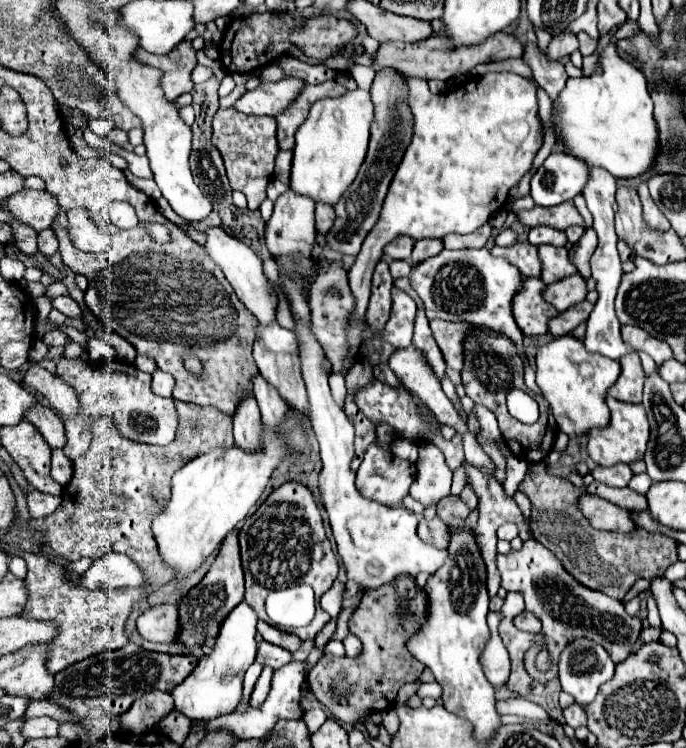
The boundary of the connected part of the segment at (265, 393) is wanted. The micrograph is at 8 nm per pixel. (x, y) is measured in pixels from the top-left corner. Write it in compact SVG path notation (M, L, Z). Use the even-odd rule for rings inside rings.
M261 374L253 376L253 392L259 402L265 426L269 426L269 428L277 426L281 422L281 416L285 414L285 404L281 400L279 392L267 380L263 380Z

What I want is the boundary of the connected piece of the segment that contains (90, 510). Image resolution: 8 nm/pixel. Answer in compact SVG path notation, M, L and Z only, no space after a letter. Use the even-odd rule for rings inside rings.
M177 400L175 408L179 412L179 430L177 438L167 446L147 446L125 440L105 416L97 416L97 420L89 422L93 440L89 450L73 460L73 478L63 488L63 504L53 516L47 516L37 524L45 530L41 544L49 544L59 556L65 556L71 562L83 556L99 558L111 550L123 552L133 562L141 564L149 586L159 586L173 578L173 568L169 568L157 552L151 522L157 512L165 508L165 502L169 502L171 476L199 452L207 452L211 446L225 446L223 438L233 438L231 418L219 408ZM117 512L121 512L125 520L121 526L109 528L109 524L113 524L113 514Z

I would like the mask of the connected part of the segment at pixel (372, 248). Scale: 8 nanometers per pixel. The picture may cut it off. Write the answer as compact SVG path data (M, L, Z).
M485 72L477 80L469 80L465 84L459 84L453 90L447 90L443 94L433 96L427 90L427 82L421 78L409 78L407 80L407 104L413 112L415 124L413 124L413 138L407 146L403 160L393 176L393 182L389 186L381 216L373 230L367 234L361 252L357 254L355 264L349 268L349 286L351 294L355 296L355 308L351 310L351 320L347 324L347 340L349 340L349 356L345 360L345 368L339 372L333 372L329 376L329 386L333 392L333 398L339 406L343 406L347 388L345 388L345 376L355 364L355 356L359 352L359 344L363 338L363 332L367 330L367 306L371 296L371 274L375 264L383 256L383 248L387 242L391 242L399 234L407 234L413 240L421 238L443 238L445 234L469 234L475 232L479 226L489 222L489 218L499 212L507 200L509 190L521 180L525 172L529 172L533 158L537 156L539 148L543 146L543 132L541 132L541 120L539 120L539 104L537 104L537 90L539 86L531 78L523 78L513 72Z

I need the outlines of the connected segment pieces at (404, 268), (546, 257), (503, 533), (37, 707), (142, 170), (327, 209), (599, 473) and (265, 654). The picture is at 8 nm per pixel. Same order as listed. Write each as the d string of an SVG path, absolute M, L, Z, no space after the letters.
M395 260L389 265L389 270L393 279L407 277L411 272L411 266L405 260Z
M539 246L539 256L541 256L541 280L545 284L557 282L557 280L577 272L575 266L569 262L567 248Z
M507 522L497 530L497 538L501 538L501 540L513 540L517 534L519 534L519 528L513 522Z
M27 698L29 700L29 712L25 714L27 718L37 718L37 716L51 716L51 718L55 718L55 720L59 720L59 718L63 718L65 720L65 710L61 708L59 710L59 706L55 704L53 706L53 702L47 702L47 700L33 700L33 698Z
M111 146L109 152L113 154L119 154L121 158L125 158L129 162L129 168L135 176L141 176L141 178L153 178L153 172L149 168L149 160L147 156L137 156L135 152L127 152L125 148L117 148L117 146Z
M317 202L317 204L315 204L315 224L317 224L317 230L319 230L321 234L325 234L325 232L331 228L333 220L335 220L333 208L331 208L329 204Z
M615 464L613 468L597 466L591 474L593 474L593 478L597 482L603 482L603 484L607 484L611 488L625 488L629 484L629 480L631 480L631 470L629 470L627 464Z
M263 640L263 642L257 644L257 662L277 670L277 668L281 668L281 666L291 662L291 652L287 652L285 648L279 648L279 646L269 644L269 642Z

